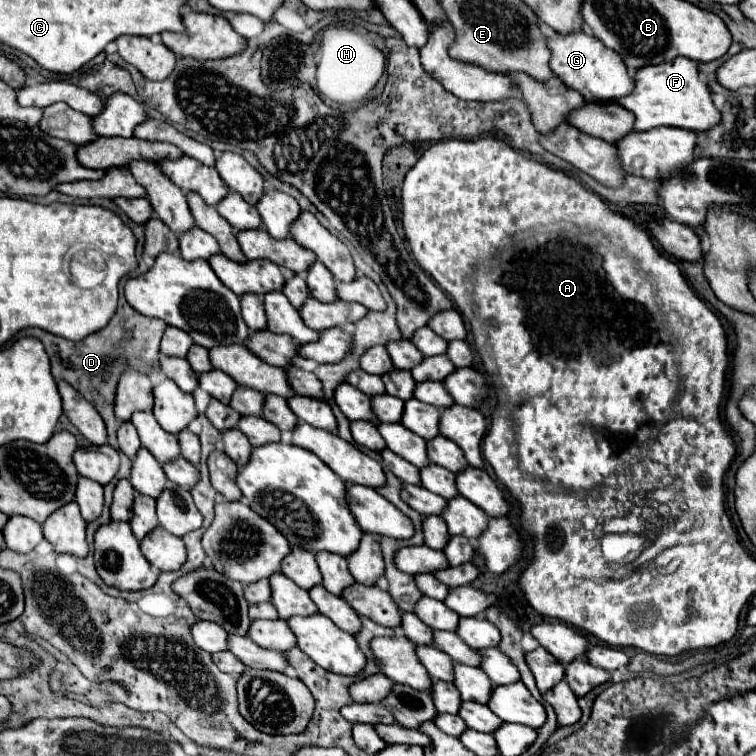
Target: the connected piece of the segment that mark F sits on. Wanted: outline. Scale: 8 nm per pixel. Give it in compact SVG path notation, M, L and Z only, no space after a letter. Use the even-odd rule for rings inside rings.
M676 58L676 60L664 62L664 64L644 66L644 68L638 68L632 74L632 78L634 78L632 94L620 98L618 104L624 106L626 110L630 110L636 116L634 130L646 132L646 130L660 128L660 126L674 126L674 128L684 128L684 130L692 130L692 132L704 132L704 130L710 130L712 126L716 126L720 122L720 112L716 110L716 106L710 100L708 86L698 80L698 64L694 60Z

